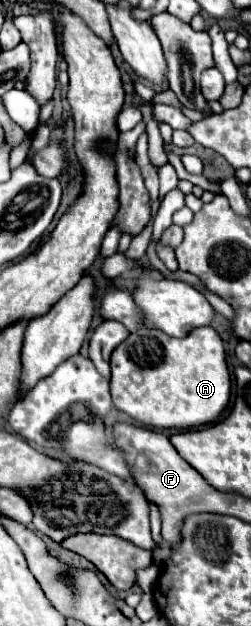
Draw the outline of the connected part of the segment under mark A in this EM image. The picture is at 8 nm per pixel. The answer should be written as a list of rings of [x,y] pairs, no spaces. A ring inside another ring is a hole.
[[[200,326],[186,338],[172,338],[156,328],[132,332],[110,358],[110,388],[114,406],[148,428],[200,428],[216,422],[230,402],[230,372],[220,334],[212,326]]]

